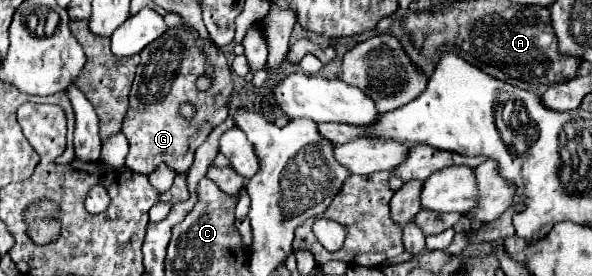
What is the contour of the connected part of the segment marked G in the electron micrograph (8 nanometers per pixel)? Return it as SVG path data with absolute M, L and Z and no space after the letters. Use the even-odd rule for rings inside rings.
M170 28L166 36L154 40L140 52L140 64L136 68L136 78L130 90L130 106L122 124L122 132L130 142L130 152L126 156L126 168L140 174L150 174L160 162L176 168L176 172L186 172L194 160L196 148L206 140L216 124L228 118L226 102L232 92L232 78L226 58L218 52L214 44L198 38L192 28ZM202 46L206 46L206 56L202 56ZM198 78L212 78L208 90L198 90ZM182 104L192 104L196 114L184 118L180 114Z

